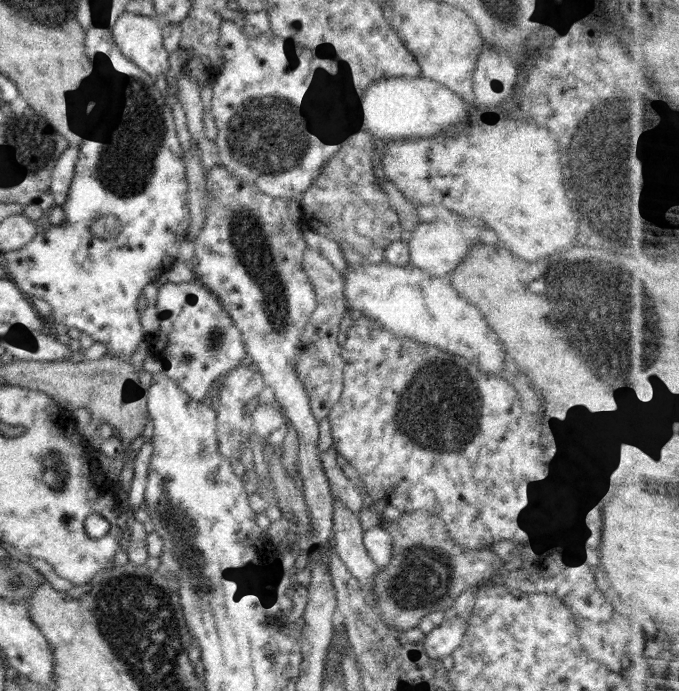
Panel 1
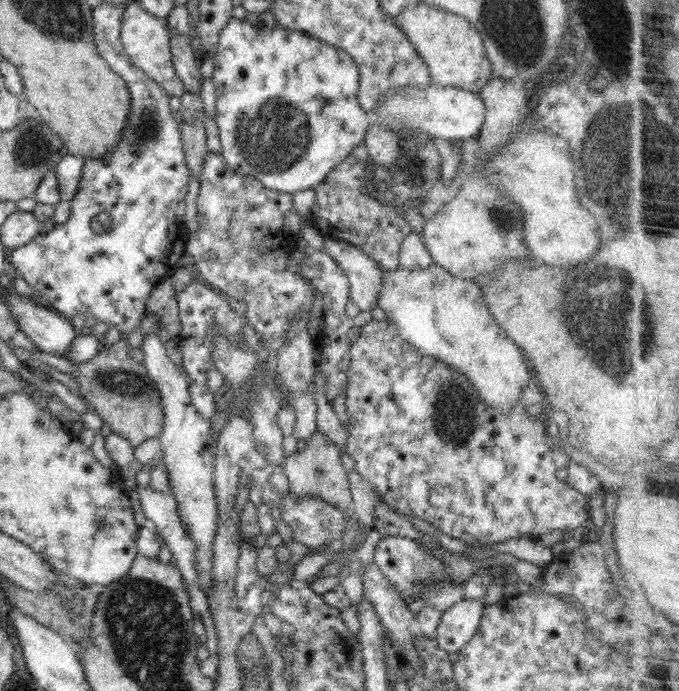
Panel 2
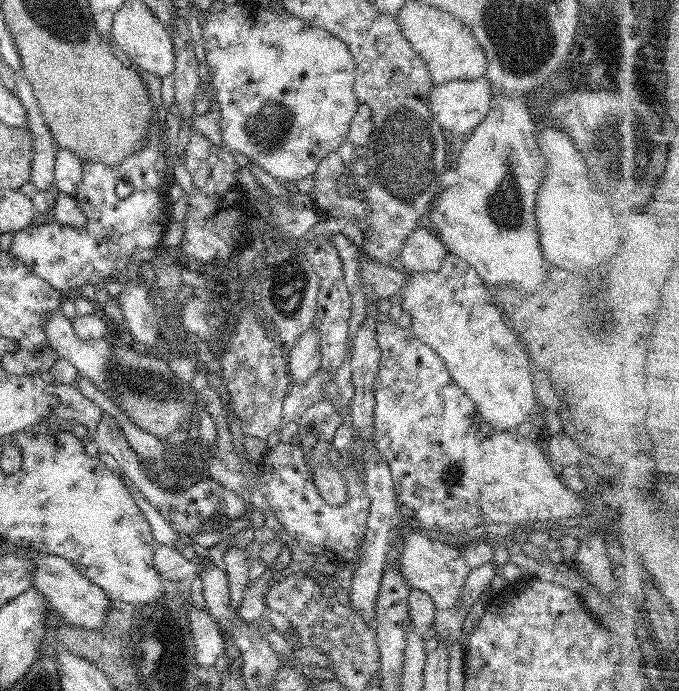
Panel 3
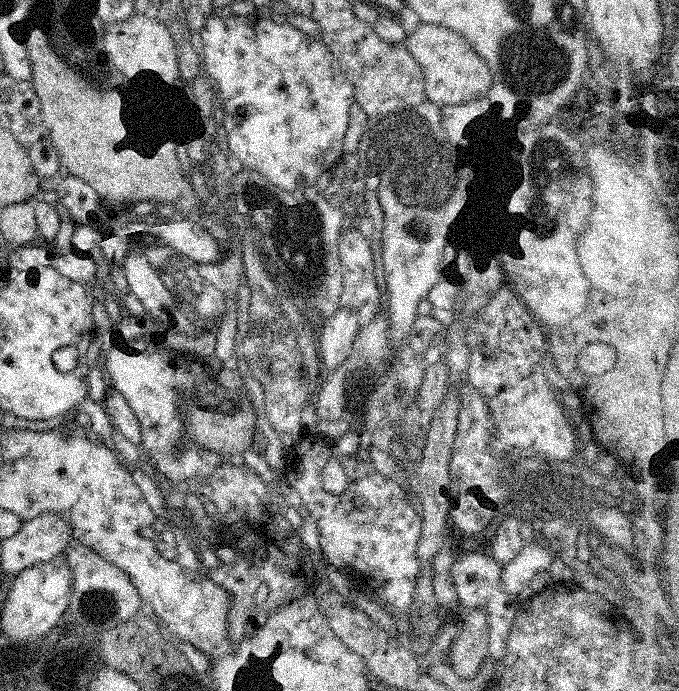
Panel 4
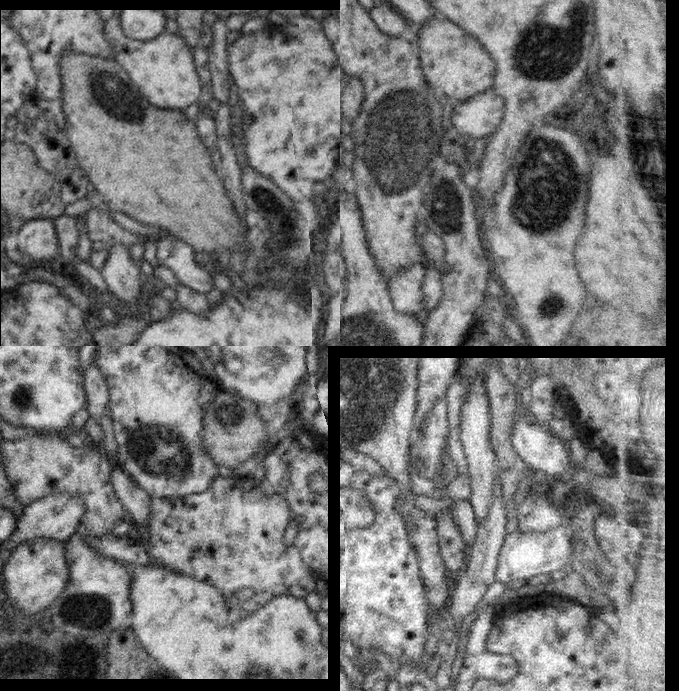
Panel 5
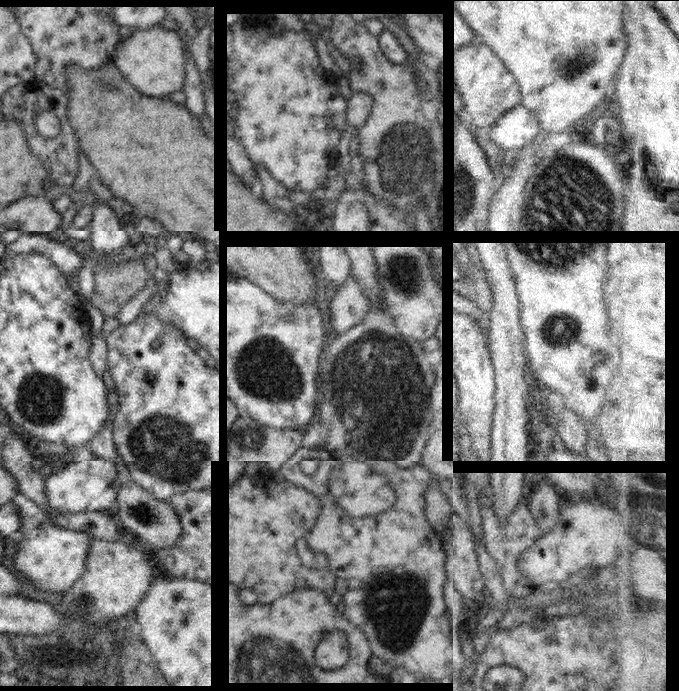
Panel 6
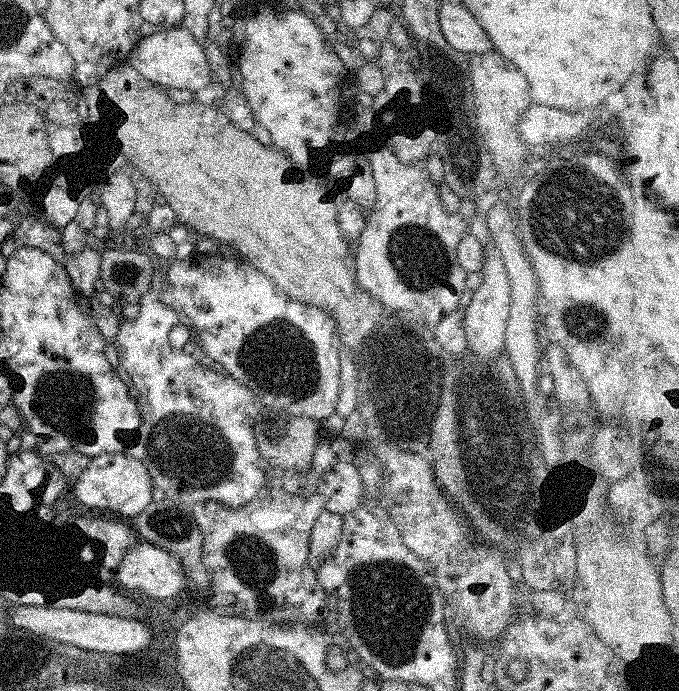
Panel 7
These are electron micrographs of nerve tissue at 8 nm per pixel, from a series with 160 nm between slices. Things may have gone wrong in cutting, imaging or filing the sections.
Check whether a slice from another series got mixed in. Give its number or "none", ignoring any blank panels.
none

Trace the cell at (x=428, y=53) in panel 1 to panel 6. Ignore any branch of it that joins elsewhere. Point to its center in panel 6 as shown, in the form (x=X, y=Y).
(x=488, y=88)

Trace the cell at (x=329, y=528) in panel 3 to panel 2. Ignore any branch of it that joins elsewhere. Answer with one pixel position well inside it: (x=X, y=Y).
(x=313, y=523)

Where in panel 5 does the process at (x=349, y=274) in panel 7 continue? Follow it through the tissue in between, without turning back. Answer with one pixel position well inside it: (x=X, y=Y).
(x=150, y=163)

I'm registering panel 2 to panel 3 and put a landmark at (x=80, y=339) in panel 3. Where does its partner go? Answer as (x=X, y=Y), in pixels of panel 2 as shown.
(x=90, y=350)

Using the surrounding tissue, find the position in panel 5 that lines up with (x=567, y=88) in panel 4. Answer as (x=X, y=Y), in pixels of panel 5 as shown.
(x=564, y=72)

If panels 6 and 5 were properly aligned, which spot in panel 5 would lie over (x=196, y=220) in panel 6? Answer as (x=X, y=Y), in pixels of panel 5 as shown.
(x=211, y=235)

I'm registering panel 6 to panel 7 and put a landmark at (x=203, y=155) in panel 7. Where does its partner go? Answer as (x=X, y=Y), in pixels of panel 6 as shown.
(x=190, y=162)

